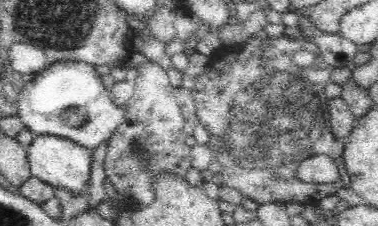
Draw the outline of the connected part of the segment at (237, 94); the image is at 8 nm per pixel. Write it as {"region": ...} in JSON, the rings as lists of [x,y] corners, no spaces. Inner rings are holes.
{"region":[[[262,30],[242,44],[241,49],[235,49],[235,51],[233,51],[233,53],[217,53],[217,55],[213,57],[213,68],[209,69],[205,75],[196,77],[195,87],[190,90],[196,106],[196,117],[198,117],[199,122],[209,132],[209,147],[214,151],[215,161],[221,164],[221,172],[223,173],[222,183],[227,185],[227,187],[231,187],[231,189],[235,189],[235,191],[239,191],[239,193],[243,195],[243,200],[249,199],[249,201],[255,201],[255,203],[258,203],[260,206],[281,198],[283,203],[290,204],[292,202],[305,207],[308,204],[317,203],[317,201],[323,197],[335,195],[337,191],[351,189],[351,174],[349,174],[349,170],[346,169],[343,159],[345,143],[336,141],[332,136],[330,114],[327,106],[328,100],[324,94],[325,85],[331,81],[330,72],[332,66],[325,63],[317,45],[309,39],[305,41],[295,41],[287,38],[285,35],[279,39],[272,40],[268,38],[265,31]],[[319,154],[334,158],[334,163],[338,166],[339,173],[341,174],[341,181],[337,181],[337,183],[332,183],[331,185],[319,185],[305,183],[305,181],[301,181],[299,177],[297,177],[297,169],[304,159],[309,159]],[[276,173],[285,176],[285,181],[282,182],[282,185],[279,184],[279,182],[270,181],[270,175]]]}

